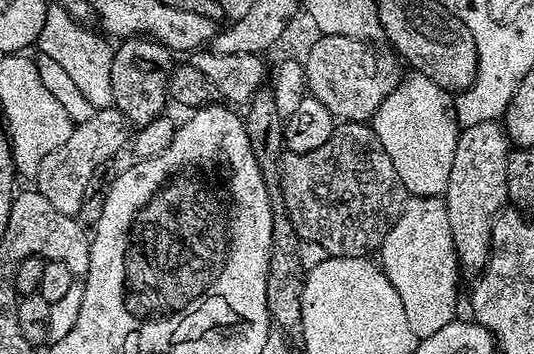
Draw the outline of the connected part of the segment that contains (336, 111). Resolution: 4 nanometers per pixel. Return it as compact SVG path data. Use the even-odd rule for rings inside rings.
M321 34L310 44L309 51L306 52L305 58L303 57L305 85L311 97L319 100L319 104L323 104L327 108L327 112L333 114L334 119L341 122L368 123L372 119L373 113L383 104L383 100L387 96L391 96L391 92L395 92L395 88L401 83L402 63L392 53L385 54L380 58L375 47L377 46L363 39L335 36L334 34Z

